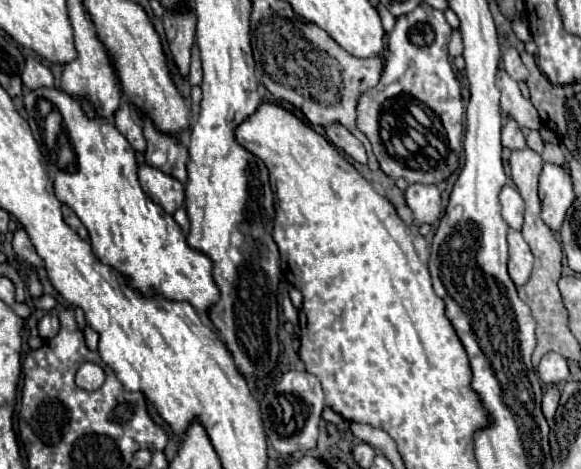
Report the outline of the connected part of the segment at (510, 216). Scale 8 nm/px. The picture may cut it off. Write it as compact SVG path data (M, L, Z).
M503 187L499 199L501 199L503 219L509 223L509 227L519 231L523 227L523 215L525 215L525 203L523 203L519 191L511 189L511 187Z

